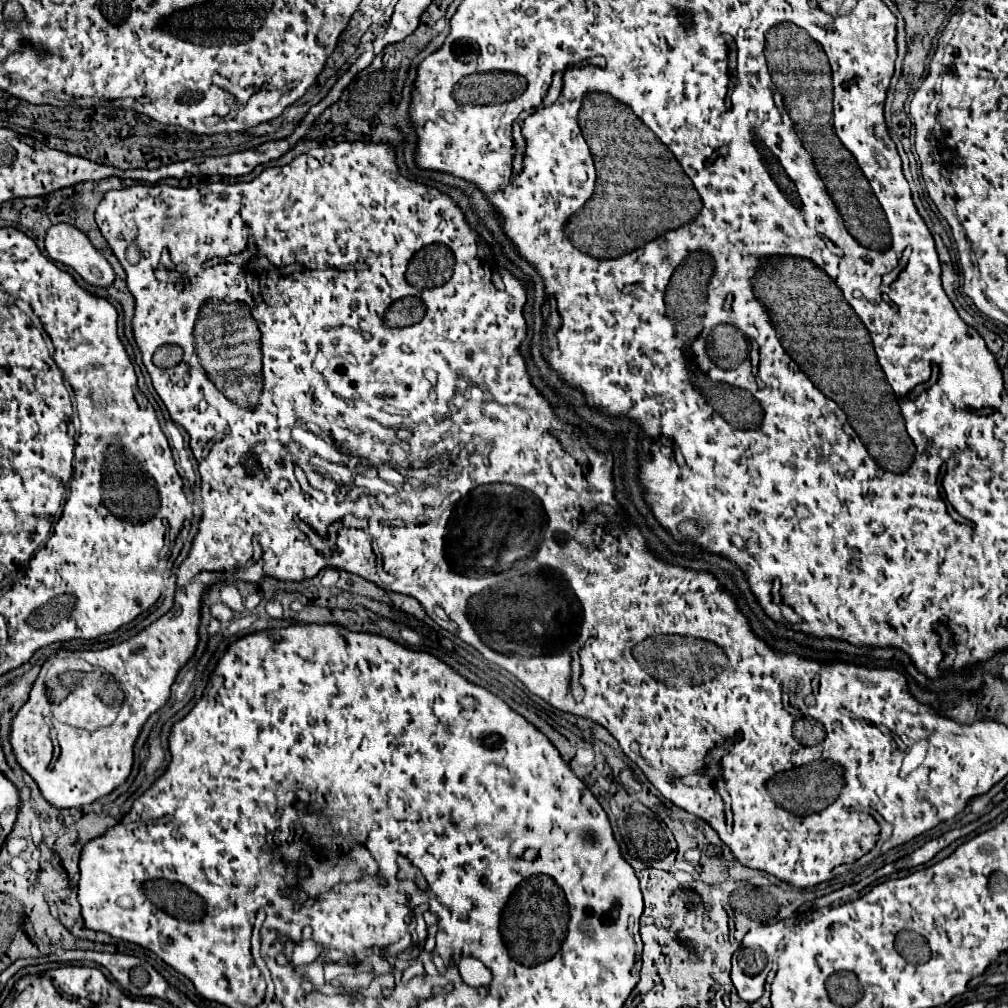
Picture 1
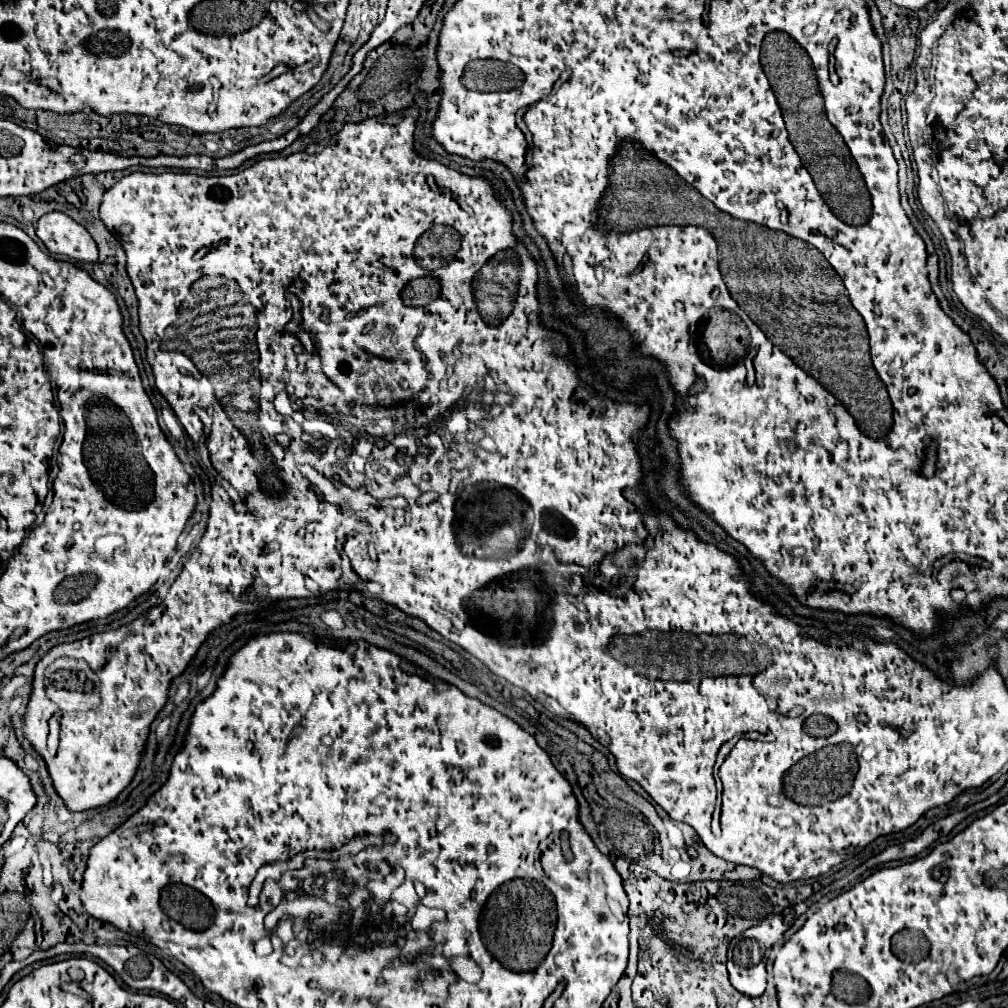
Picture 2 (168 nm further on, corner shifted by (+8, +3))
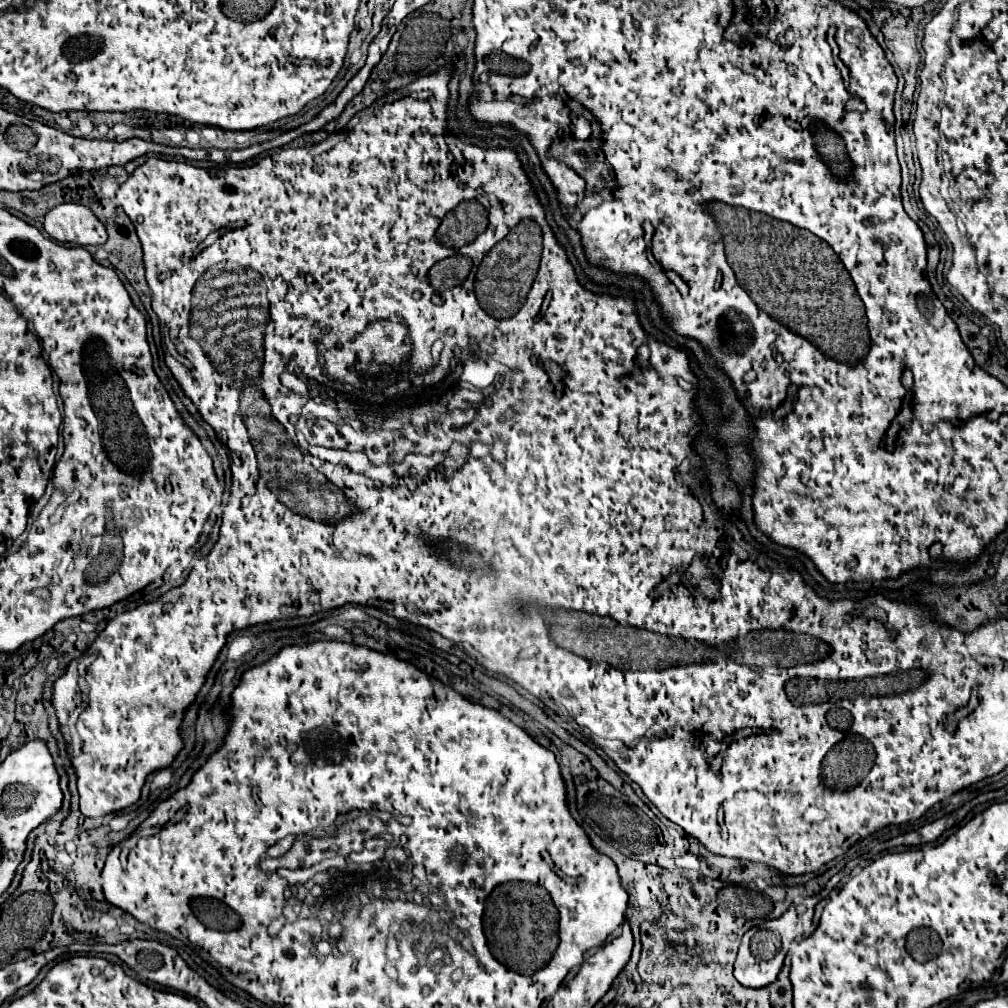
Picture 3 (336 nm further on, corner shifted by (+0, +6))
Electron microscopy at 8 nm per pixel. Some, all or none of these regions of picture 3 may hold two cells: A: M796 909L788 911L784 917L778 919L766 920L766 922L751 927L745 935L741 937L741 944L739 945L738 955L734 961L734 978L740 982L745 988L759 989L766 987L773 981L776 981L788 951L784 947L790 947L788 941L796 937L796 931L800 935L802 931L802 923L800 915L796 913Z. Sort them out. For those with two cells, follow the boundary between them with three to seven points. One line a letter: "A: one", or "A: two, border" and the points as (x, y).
A: one

